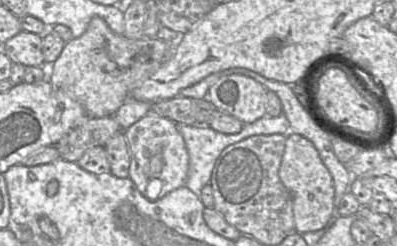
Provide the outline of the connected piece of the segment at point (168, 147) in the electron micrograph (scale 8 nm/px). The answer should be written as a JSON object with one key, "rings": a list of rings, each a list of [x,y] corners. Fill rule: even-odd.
{"rings":[[[147,114],[126,130],[121,131],[124,131],[130,154],[128,177],[144,197],[150,201],[156,201],[186,184],[189,155],[175,122],[155,114]],[[155,155],[162,155],[163,168],[158,178],[148,178],[149,163]]]}

